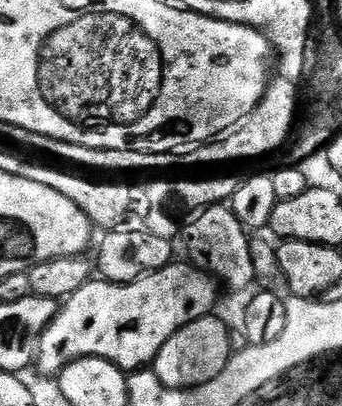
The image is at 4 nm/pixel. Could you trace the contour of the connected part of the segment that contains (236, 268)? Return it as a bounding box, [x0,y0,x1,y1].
[184,205,256,291]

